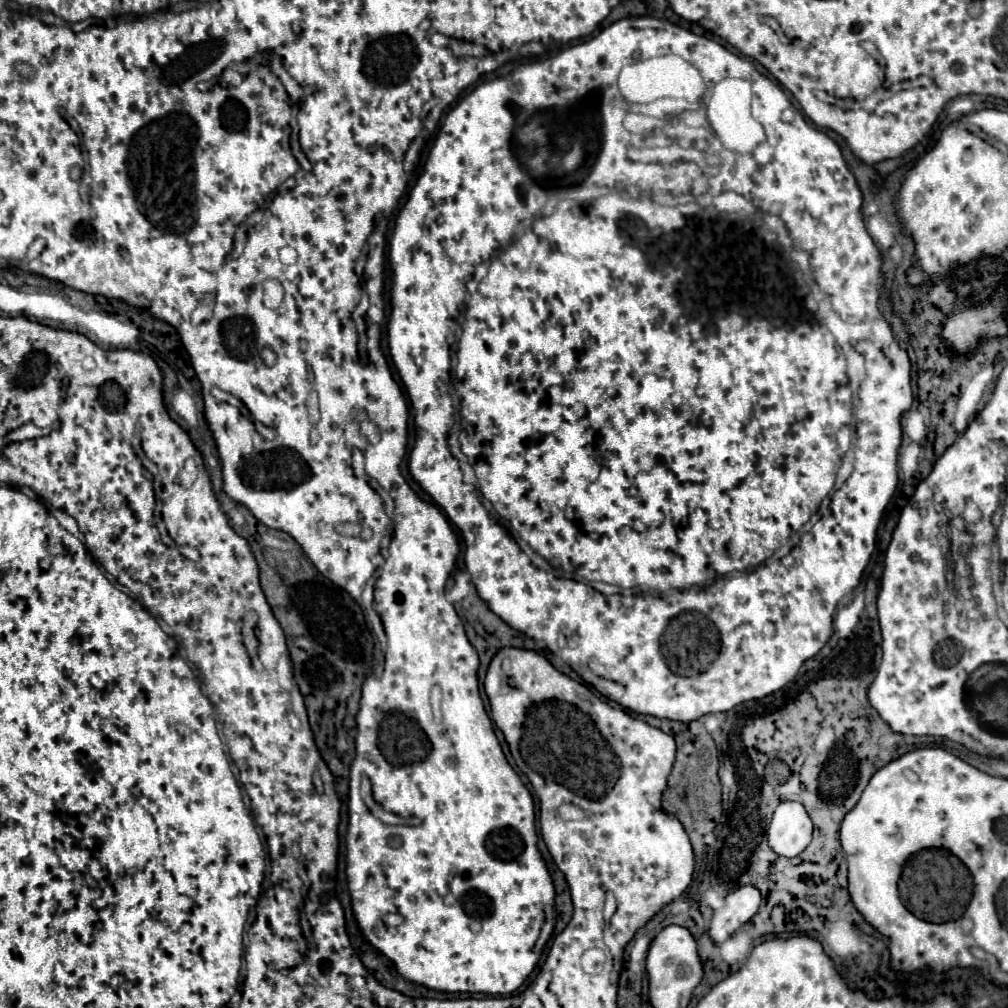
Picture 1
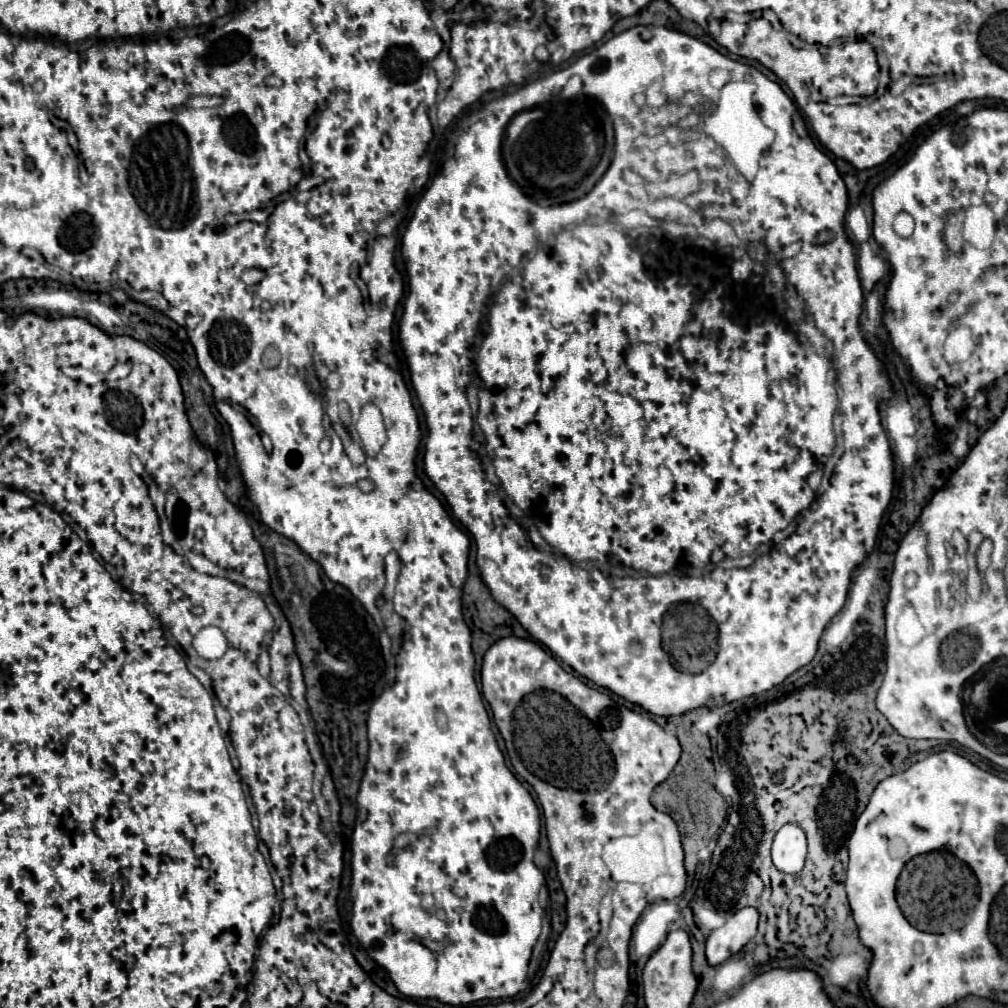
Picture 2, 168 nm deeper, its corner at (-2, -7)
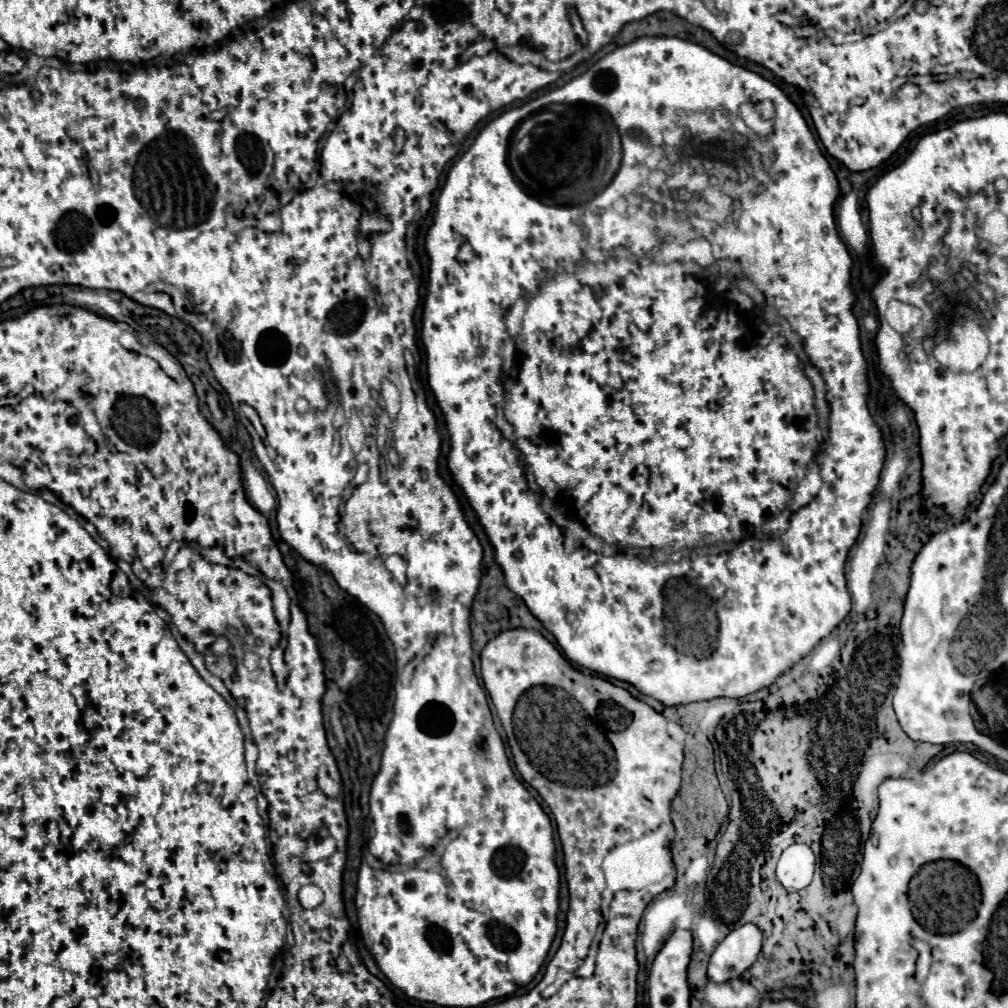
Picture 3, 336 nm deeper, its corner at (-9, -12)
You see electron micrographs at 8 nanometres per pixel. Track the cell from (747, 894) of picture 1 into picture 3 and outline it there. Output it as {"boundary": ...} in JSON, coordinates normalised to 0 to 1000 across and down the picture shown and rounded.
{"boundary":[[[737,918],[725,924],[703,951],[701,969],[707,975],[719,975],[741,963],[755,943],[755,924],[749,918]]]}

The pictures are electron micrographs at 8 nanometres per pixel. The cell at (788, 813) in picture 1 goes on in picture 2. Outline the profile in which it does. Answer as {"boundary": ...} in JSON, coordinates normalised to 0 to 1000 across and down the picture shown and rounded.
{"boundary":[[[778,817],[766,835],[766,855],[774,865],[790,867],[798,861],[800,825],[792,817]]]}

